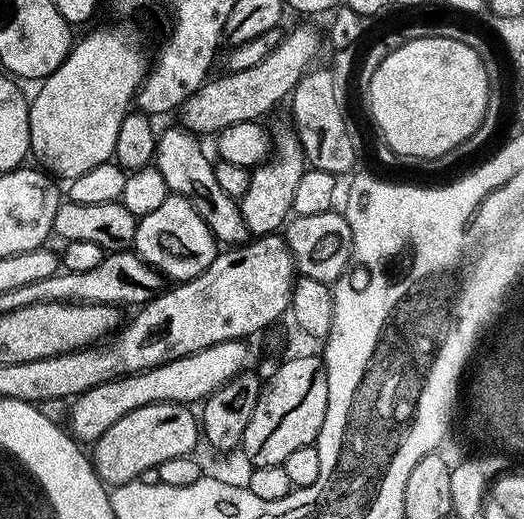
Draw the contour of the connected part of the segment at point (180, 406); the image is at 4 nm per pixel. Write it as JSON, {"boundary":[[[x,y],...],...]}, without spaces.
{"boundary":[[[153,403],[132,409],[112,429],[108,429],[93,444],[92,462],[98,478],[107,485],[132,483],[145,468],[159,467],[172,457],[191,454],[200,443],[200,419],[184,403]]]}

